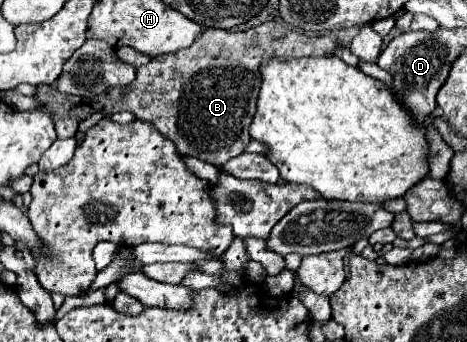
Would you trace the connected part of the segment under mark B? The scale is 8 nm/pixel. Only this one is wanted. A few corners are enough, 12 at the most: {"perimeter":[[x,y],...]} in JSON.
{"perimeter":[[276,21],[204,27],[94,99],[36,85],[58,139],[130,111],[222,167],[250,141],[270,57],[338,41]]}

